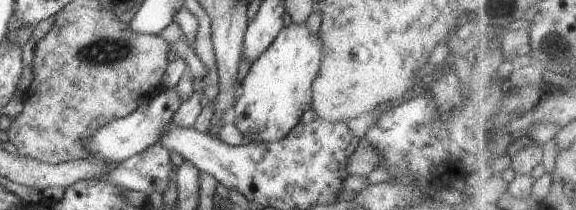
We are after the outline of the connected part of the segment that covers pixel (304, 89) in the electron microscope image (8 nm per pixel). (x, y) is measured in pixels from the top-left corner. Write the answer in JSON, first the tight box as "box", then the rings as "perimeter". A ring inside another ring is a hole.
{"box":[232,23,322,143],"perimeter":[[[291,23],[284,27],[272,44],[250,65],[250,70],[239,82],[239,94],[232,108],[236,128],[251,141],[275,143],[282,140],[301,122],[302,114],[311,108],[312,81],[322,62],[322,43],[319,34],[314,36],[305,25]]]}

